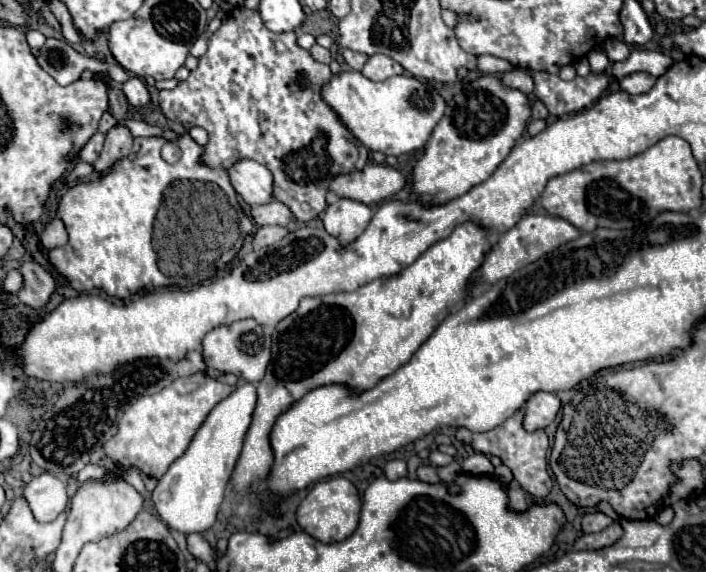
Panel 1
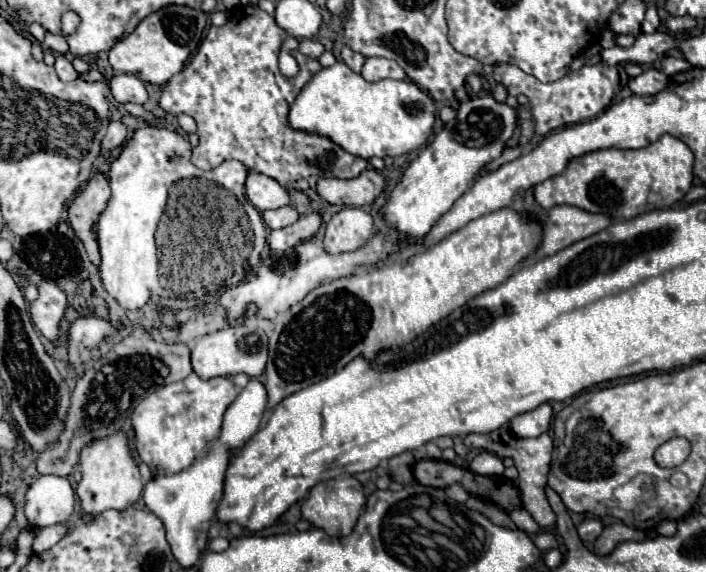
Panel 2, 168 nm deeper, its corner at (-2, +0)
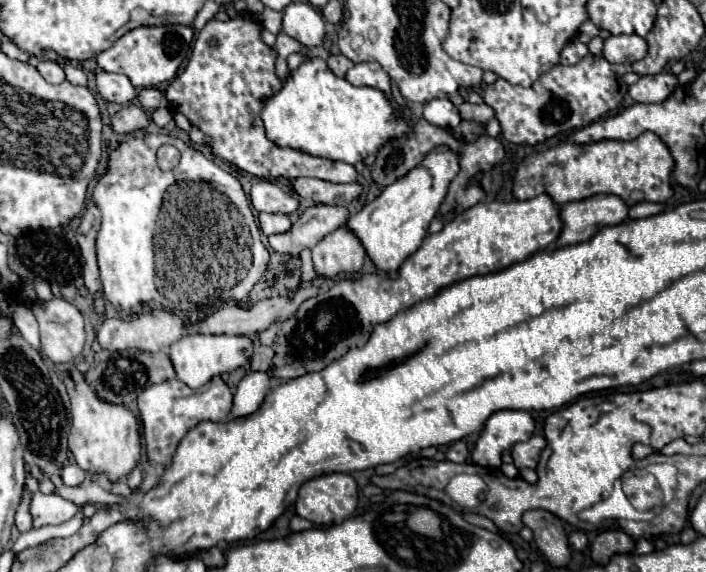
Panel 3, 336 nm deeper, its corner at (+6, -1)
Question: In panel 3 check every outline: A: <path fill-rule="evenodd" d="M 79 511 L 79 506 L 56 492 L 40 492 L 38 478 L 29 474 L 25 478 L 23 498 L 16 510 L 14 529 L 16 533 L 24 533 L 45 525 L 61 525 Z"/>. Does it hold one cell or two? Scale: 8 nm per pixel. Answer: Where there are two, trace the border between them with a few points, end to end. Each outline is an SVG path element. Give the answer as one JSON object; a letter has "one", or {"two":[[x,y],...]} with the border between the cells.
{"A":{"two":[[25,488],[30,494],[28,511],[33,527]]}}

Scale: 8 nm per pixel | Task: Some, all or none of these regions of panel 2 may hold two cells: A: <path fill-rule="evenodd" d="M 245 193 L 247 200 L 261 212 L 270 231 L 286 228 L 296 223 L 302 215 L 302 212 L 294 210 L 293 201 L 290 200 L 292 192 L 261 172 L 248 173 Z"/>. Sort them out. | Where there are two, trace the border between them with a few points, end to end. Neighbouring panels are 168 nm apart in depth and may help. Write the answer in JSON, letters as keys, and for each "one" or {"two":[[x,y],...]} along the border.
{"A":{"two":[[292,204],[266,209],[261,213]]}}

